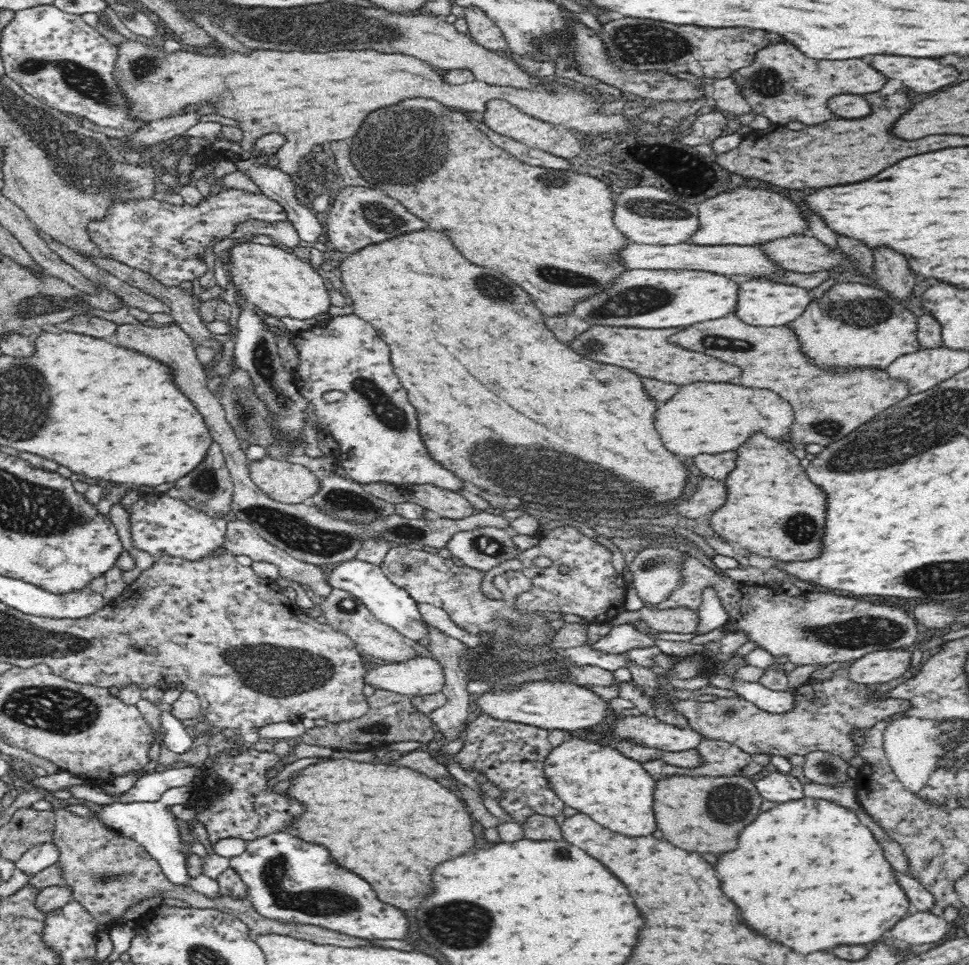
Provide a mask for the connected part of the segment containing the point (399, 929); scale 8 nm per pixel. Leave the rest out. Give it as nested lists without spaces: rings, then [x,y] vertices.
[[[266,834],[260,838],[249,839],[245,842],[245,850],[238,856],[230,857],[231,866],[246,883],[247,897],[254,908],[266,918],[281,918],[292,920],[300,924],[316,924],[346,934],[346,936],[361,939],[404,939],[407,936],[408,923],[403,912],[395,906],[384,904],[376,898],[376,892],[368,882],[358,878],[348,870],[340,870],[328,858],[328,852],[320,846],[312,846],[300,842],[290,834]]]

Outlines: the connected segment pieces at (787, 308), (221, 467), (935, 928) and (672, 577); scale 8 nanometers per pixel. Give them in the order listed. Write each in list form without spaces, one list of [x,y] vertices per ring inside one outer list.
[[[758,278],[742,280],[742,284],[738,284],[736,316],[744,324],[752,324],[752,326],[784,326],[784,324],[792,322],[792,318],[796,318],[796,314],[800,314],[800,310],[804,310],[804,306],[808,304],[808,298],[810,298],[808,290],[799,286],[778,284]]]
[[[212,442],[206,458],[188,476],[180,478],[178,484],[180,484],[180,488],[176,492],[168,491],[170,496],[183,498],[188,504],[212,516],[219,516],[229,512],[235,486],[226,459],[223,458],[223,450],[218,442]]]
[[[928,911],[914,912],[910,914],[910,918],[898,922],[890,930],[890,936],[914,946],[938,942],[946,934],[946,922],[943,917],[936,917]]]
[[[674,547],[646,548],[629,565],[636,596],[646,606],[658,606],[670,590],[680,584],[680,560],[674,560]]]

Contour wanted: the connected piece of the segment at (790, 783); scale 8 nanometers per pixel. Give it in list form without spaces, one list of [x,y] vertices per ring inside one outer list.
[[[776,772],[763,777],[753,779],[756,792],[762,800],[786,804],[790,801],[802,801],[807,797],[804,792],[804,779],[798,779],[791,775]]]

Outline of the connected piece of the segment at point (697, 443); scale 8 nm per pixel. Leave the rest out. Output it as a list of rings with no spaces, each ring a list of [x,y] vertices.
[[[694,382],[690,386],[682,386],[668,402],[658,406],[654,418],[668,452],[694,458],[698,454],[736,450],[736,446],[746,442],[754,432],[764,432],[770,438],[778,438],[788,432],[788,426],[792,424],[792,410],[788,410],[788,404],[780,396],[768,390]]]

